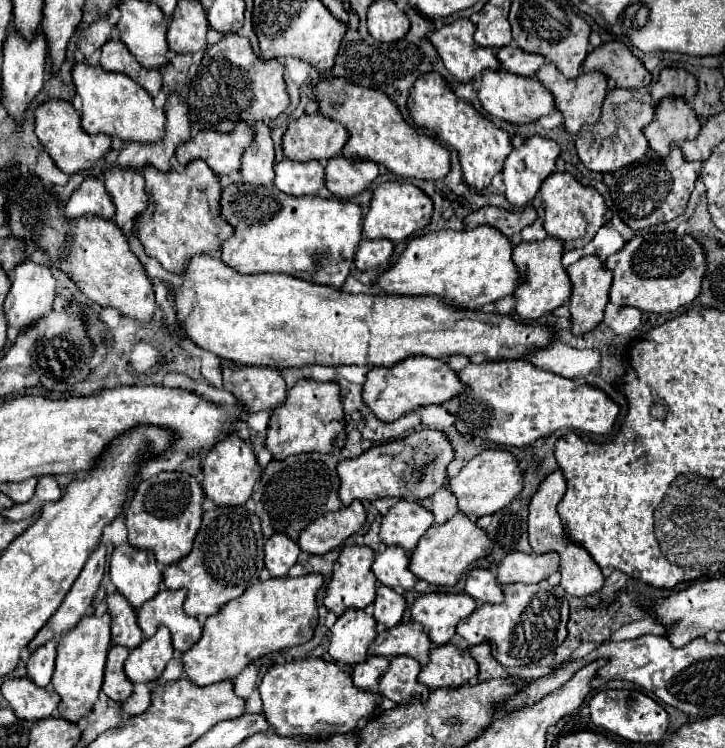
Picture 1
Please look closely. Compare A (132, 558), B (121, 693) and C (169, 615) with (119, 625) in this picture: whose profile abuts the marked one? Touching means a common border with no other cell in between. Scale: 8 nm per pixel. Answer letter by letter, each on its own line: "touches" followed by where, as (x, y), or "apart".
A: touches (127, 600)
B: touches (121, 646)
C: touches (138, 626)

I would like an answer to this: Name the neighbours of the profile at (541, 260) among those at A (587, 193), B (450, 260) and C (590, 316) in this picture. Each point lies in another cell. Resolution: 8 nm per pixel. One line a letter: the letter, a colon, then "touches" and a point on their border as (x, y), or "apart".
A: touches (558, 239)
B: touches (517, 270)
C: touches (570, 283)

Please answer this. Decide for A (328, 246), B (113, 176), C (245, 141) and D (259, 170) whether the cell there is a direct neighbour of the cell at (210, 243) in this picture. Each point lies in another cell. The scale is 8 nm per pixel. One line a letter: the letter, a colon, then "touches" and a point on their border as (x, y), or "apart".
A: touches (227, 222)
B: touches (144, 210)
C: touches (206, 163)
D: apart

